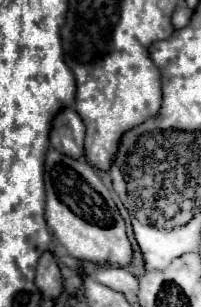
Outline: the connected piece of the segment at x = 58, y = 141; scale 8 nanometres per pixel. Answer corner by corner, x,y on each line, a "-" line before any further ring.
68,107
56,115
50,133
50,145
62,155
68,155
72,159
78,159
82,155
84,123
74,109

